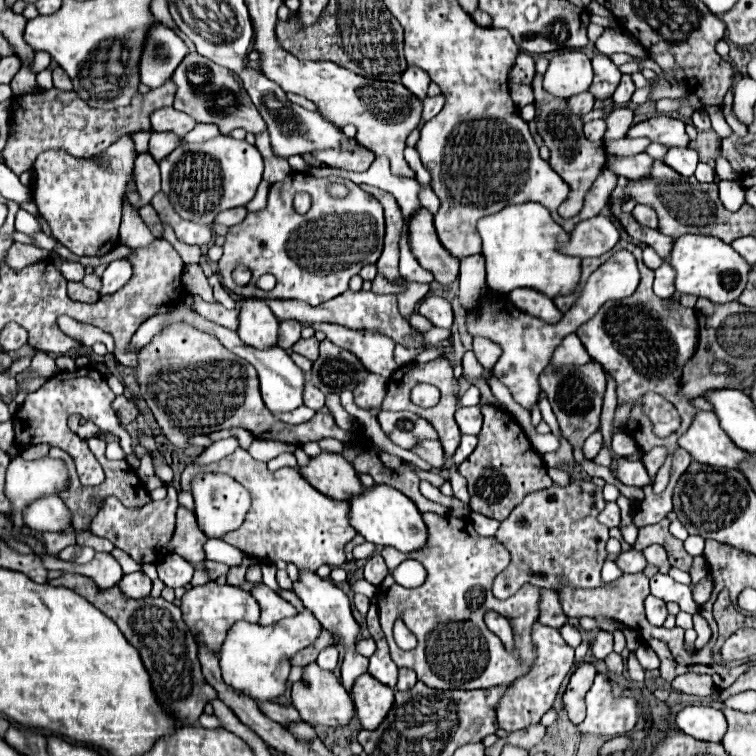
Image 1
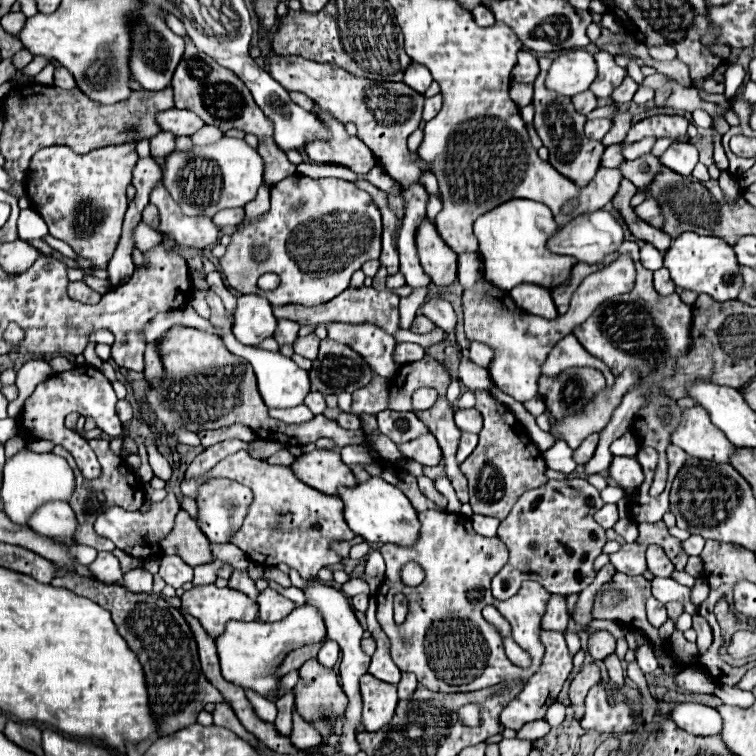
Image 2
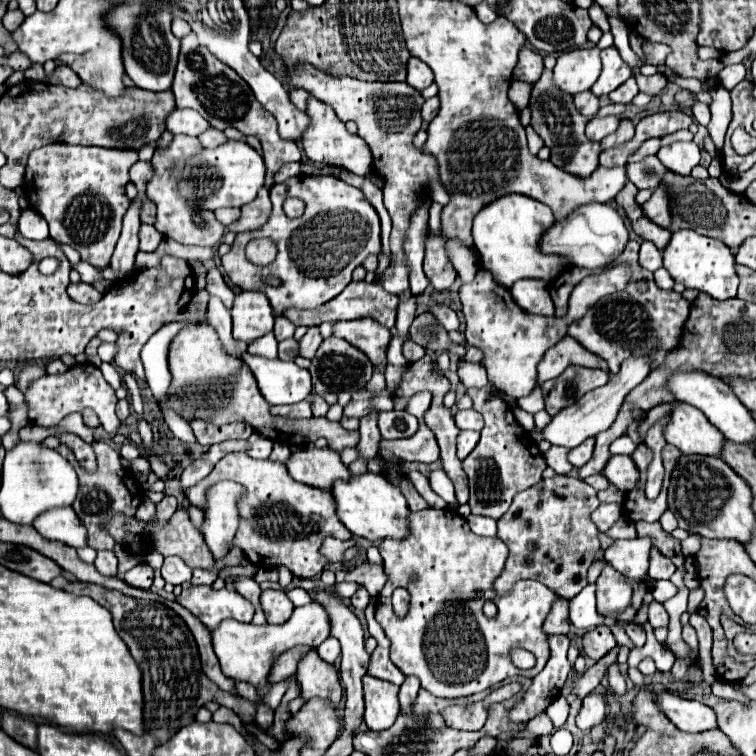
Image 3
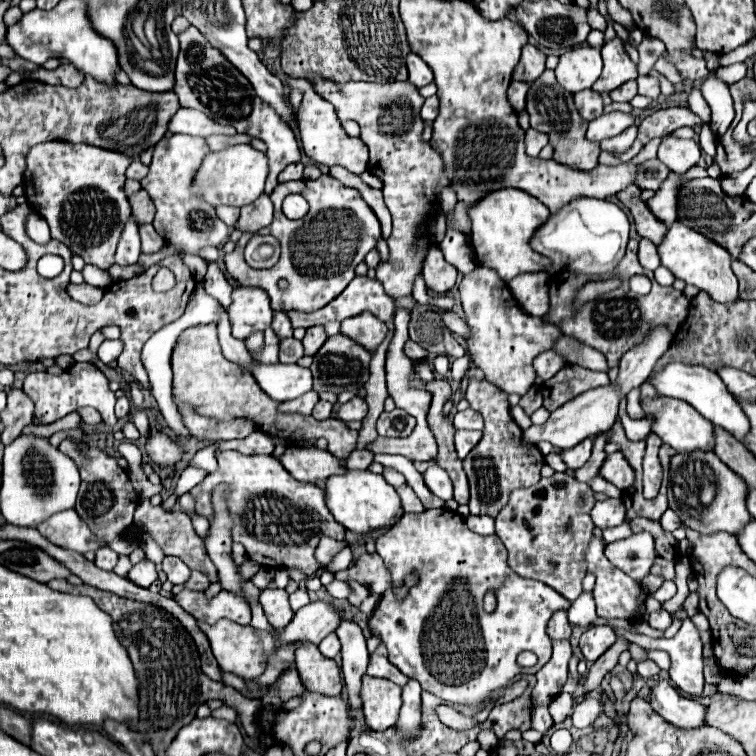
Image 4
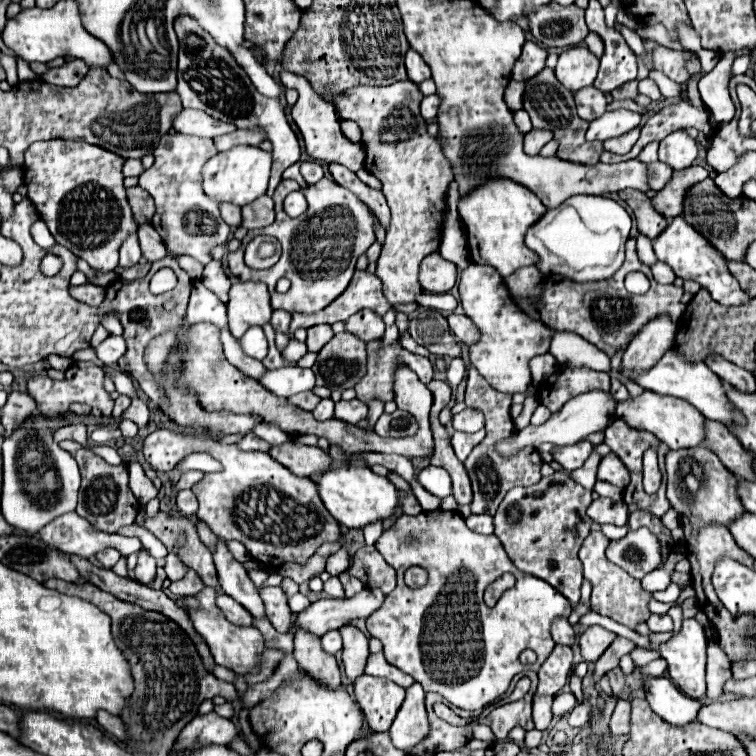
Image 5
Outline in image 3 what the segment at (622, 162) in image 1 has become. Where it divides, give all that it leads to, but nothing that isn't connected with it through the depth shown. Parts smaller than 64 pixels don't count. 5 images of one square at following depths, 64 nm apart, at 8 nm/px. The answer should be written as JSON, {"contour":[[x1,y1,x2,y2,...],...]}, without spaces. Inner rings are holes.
{"contour":[[646,156,642,162,628,164,626,172,628,172,630,182,636,184,640,190,642,188,654,190,660,186,660,182,668,170,664,170,664,166,660,166,660,160,656,156]]}

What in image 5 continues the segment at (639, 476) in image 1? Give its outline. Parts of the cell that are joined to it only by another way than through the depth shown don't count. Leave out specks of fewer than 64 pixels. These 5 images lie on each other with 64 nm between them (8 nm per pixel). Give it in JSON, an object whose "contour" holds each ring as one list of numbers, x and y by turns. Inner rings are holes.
{"contour":[[612,452,602,458,596,476,598,476,598,480,610,482,610,484,614,484,618,488,626,488,628,482,630,482,630,472,622,464,622,460,616,454,612,454]]}

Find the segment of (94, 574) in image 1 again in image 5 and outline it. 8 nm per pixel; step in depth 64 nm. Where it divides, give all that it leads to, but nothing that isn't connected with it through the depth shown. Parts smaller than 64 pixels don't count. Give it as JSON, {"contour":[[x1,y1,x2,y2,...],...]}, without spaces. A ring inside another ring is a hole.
{"contour":[[110,548,110,550,102,550,96,558,98,558,98,562,102,562,106,568,112,568,112,566,120,560,120,556,122,556,122,554,120,554,118,550,112,550,112,548]]}

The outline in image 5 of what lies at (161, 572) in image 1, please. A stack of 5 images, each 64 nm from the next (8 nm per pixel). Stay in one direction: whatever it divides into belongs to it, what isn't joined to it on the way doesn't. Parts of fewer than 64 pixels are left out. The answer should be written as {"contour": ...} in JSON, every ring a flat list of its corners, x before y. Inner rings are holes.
{"contour":[[169,552,166,556,166,566,164,566,164,570,166,570,166,574,168,574,168,578,170,578,172,582,182,580,184,574,186,574,184,564,182,564,182,562,176,558,176,554,172,552]]}

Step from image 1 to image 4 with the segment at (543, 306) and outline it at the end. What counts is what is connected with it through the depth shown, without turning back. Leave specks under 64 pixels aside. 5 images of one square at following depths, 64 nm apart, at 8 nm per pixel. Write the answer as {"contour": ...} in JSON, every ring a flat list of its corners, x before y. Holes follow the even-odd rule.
{"contour":[[524,272,512,278,508,282,508,288,524,312,532,316,544,316,548,310,546,280,546,272]]}

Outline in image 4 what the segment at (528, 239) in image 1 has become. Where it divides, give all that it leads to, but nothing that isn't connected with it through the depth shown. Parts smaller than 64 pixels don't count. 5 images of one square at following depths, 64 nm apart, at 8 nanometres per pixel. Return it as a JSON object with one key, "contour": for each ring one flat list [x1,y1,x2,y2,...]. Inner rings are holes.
{"contour":[[498,188,480,198,468,208,470,244,478,264,496,270,504,282,522,272,546,270,548,258,540,258,540,254,528,246,528,238,532,238,532,230,536,230,536,226,540,226,548,214,550,210,538,198,532,198,524,190,516,188]]}

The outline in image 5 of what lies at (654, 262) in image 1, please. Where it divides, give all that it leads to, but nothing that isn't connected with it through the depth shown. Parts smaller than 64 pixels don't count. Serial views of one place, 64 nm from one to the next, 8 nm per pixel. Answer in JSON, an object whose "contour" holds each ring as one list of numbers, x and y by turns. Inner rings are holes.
{"contour":[[638,236,636,238,638,240,638,254,640,254,640,260,644,262,644,264,652,264,652,262,656,262,656,256,654,256,654,250,652,250,652,240,650,238,646,238,646,236]]}

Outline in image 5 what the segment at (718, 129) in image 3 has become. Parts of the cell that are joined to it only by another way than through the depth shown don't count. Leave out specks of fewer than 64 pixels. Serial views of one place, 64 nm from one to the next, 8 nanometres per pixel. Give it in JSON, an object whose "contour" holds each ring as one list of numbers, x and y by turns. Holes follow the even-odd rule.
{"contour":[[734,52,724,54,718,60,716,68,712,72,704,74,702,80,698,82,700,96,720,126,734,116,734,104,732,104,732,98,728,94,728,80,730,80,734,56,736,56]]}

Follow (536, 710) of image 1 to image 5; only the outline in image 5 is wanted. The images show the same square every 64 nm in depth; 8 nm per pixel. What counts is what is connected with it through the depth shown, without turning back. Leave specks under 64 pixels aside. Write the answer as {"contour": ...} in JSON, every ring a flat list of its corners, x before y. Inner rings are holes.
{"contour":[[554,646,552,654,540,666,538,676,538,694,558,694,568,680,568,672,572,666,572,650,568,646]]}

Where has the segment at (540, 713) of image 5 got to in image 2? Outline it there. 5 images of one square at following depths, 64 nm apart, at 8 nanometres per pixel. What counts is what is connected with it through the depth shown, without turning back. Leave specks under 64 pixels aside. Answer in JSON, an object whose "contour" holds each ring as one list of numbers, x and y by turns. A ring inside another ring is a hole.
{"contour":[[542,718,542,720,534,720,534,722,528,722,524,724,520,730,518,730,518,736,516,738,522,738,522,740,538,740,538,738,544,738,546,734,550,732,550,724]]}

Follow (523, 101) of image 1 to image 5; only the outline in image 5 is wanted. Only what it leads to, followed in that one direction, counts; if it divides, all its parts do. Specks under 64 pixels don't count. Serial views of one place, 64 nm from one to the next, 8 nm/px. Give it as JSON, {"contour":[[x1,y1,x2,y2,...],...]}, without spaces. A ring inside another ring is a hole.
{"contour":[[510,80,510,84,508,84,506,90,504,90,504,102,506,102,512,110,522,108,522,90,520,90,520,82]]}

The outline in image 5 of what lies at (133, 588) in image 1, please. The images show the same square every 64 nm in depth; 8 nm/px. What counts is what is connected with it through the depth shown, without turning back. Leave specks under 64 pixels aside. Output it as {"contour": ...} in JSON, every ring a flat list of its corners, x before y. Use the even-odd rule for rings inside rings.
{"contour":[[142,548,138,552,138,564,134,568,134,580,140,584,150,584,156,576,156,560]]}

